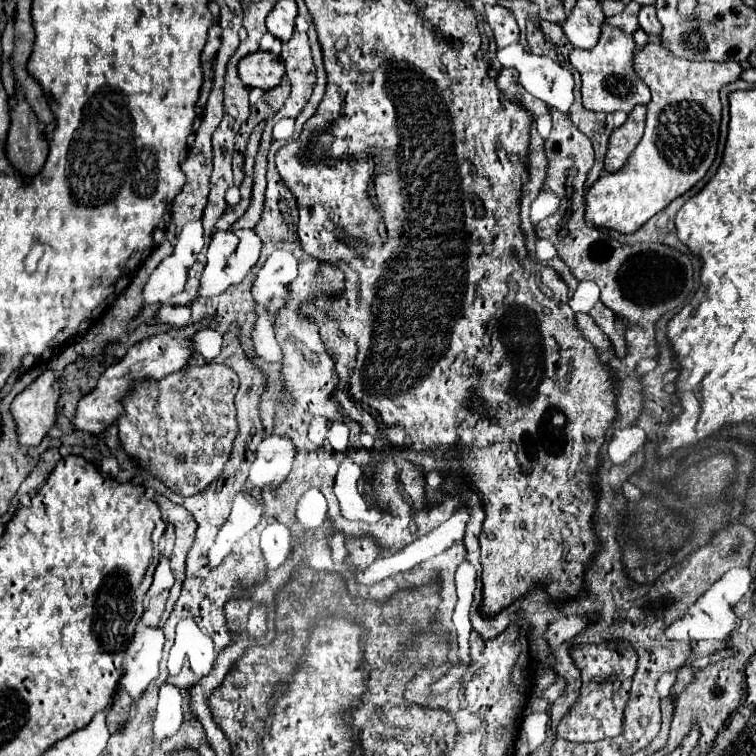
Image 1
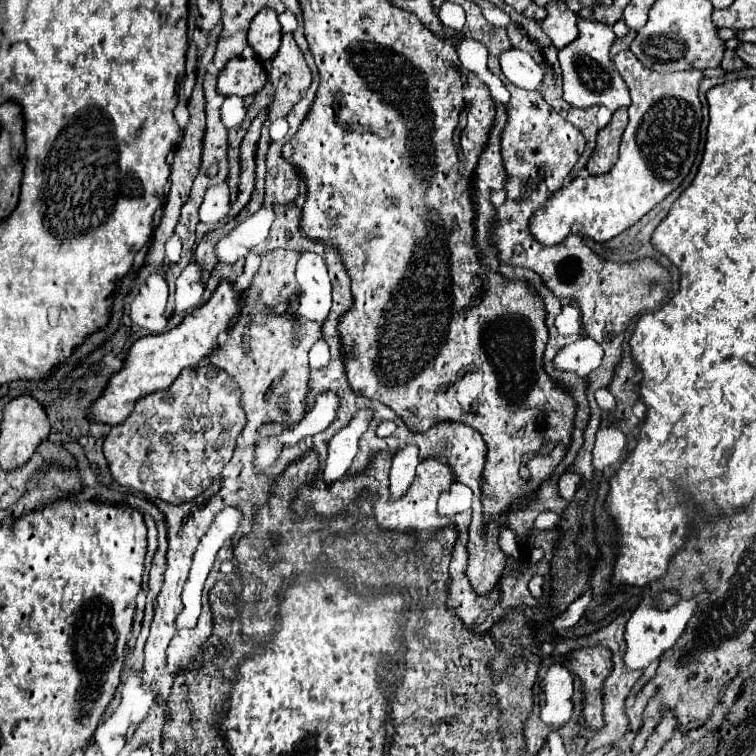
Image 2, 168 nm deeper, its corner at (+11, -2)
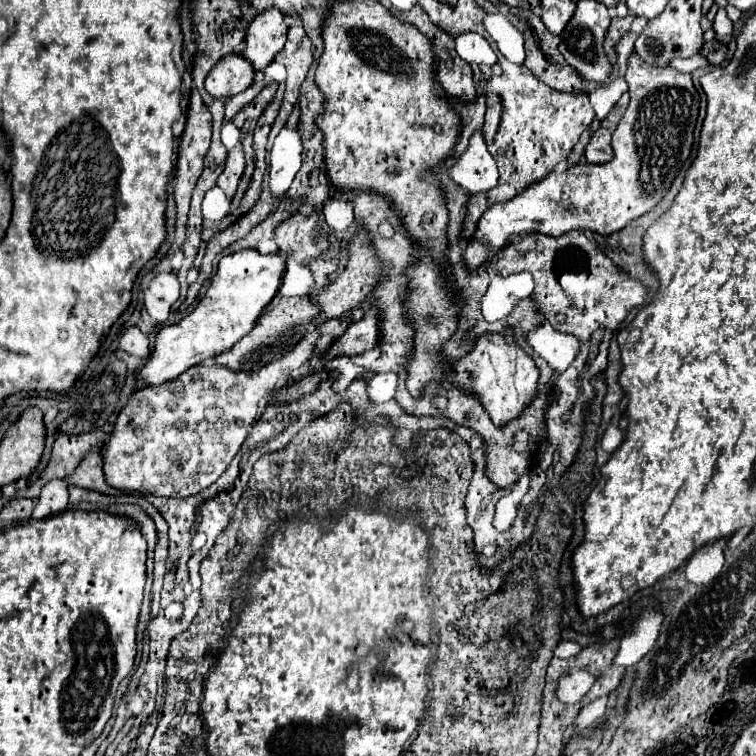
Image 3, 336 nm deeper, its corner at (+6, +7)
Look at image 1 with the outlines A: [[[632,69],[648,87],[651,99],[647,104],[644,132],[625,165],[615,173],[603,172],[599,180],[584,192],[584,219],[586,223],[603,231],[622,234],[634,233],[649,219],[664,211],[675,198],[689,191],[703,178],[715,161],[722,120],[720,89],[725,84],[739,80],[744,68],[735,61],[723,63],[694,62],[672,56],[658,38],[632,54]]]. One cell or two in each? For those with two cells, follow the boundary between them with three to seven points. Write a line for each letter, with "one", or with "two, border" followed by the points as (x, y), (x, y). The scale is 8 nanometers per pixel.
A: one

